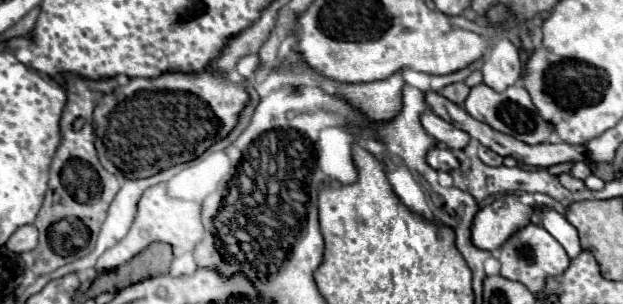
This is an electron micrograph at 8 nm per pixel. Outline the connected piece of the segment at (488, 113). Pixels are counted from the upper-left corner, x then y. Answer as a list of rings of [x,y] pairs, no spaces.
[[[478,84],[478,86],[474,86],[474,88],[470,90],[468,98],[464,100],[464,110],[466,110],[470,116],[474,116],[476,120],[492,126],[494,130],[504,132],[504,134],[510,134],[510,136],[526,142],[526,144],[540,144],[540,142],[544,142],[544,140],[550,136],[550,132],[552,132],[550,124],[546,124],[546,122],[538,116],[536,108],[534,108],[534,104],[532,104],[532,100],[530,100],[530,94],[526,92],[526,88],[524,88],[522,84],[514,84],[514,86],[506,88],[506,90],[500,92],[500,94],[494,92],[494,90],[492,90],[490,86],[486,86],[486,84]]]

